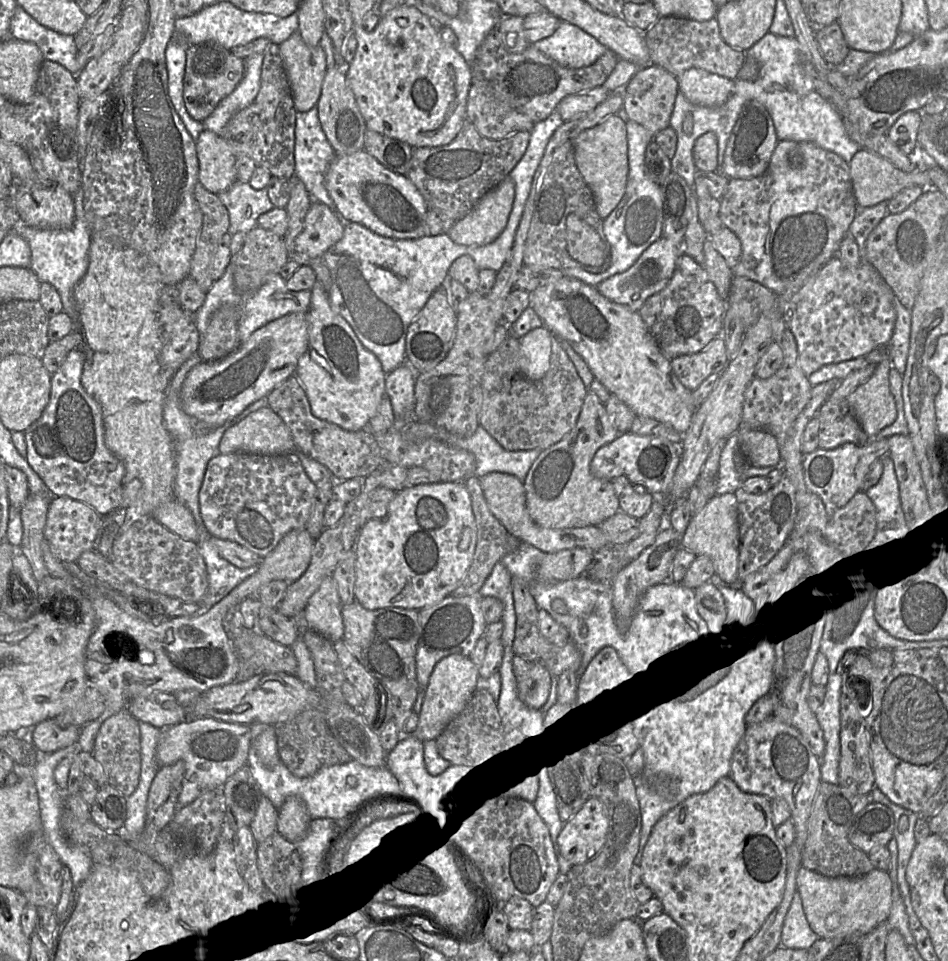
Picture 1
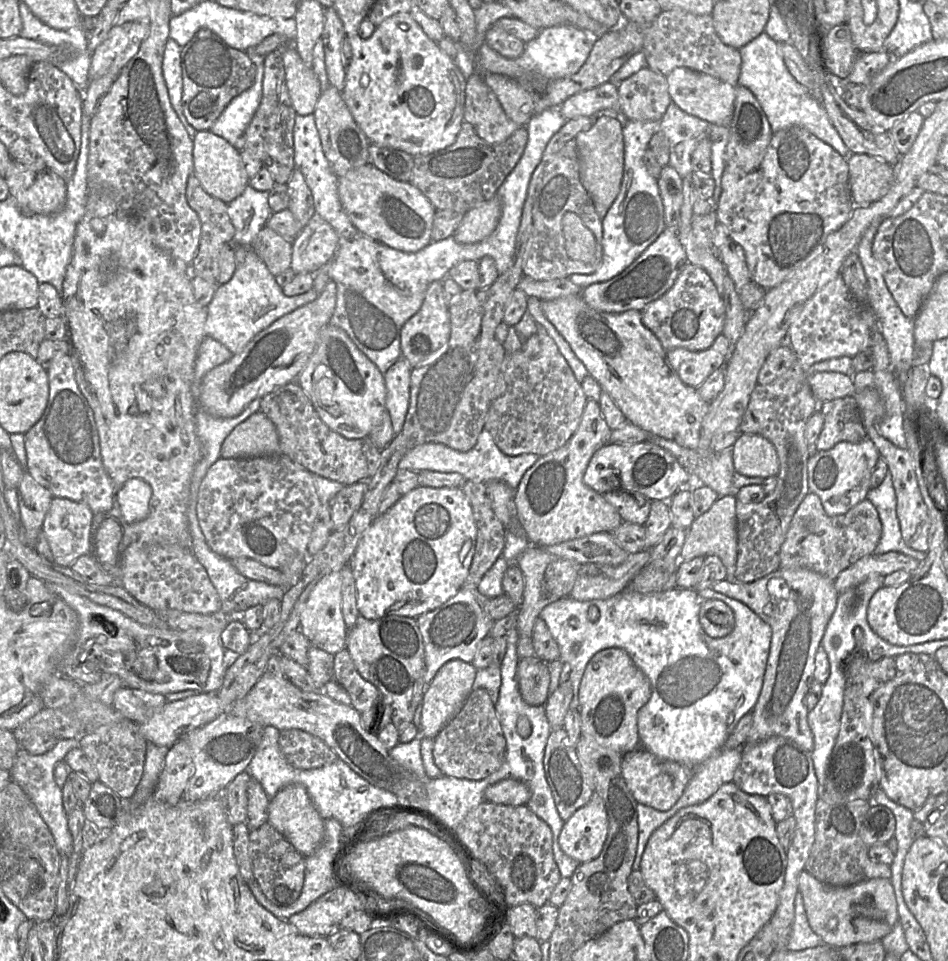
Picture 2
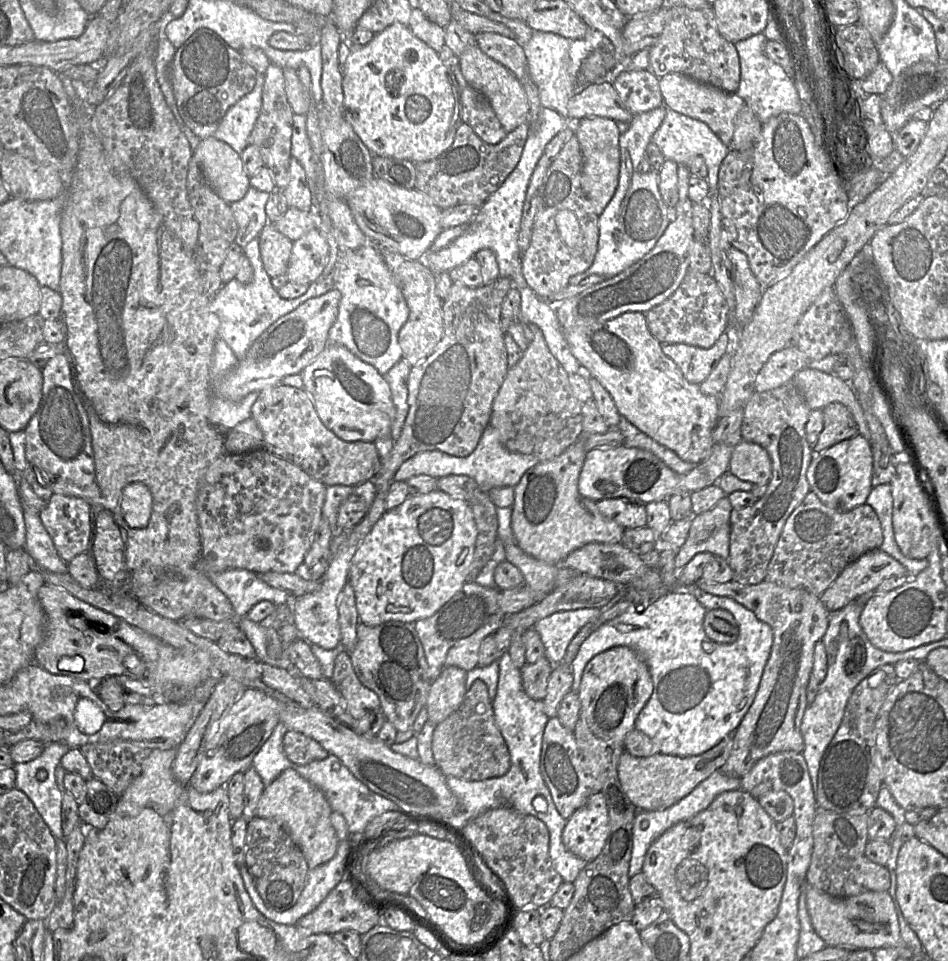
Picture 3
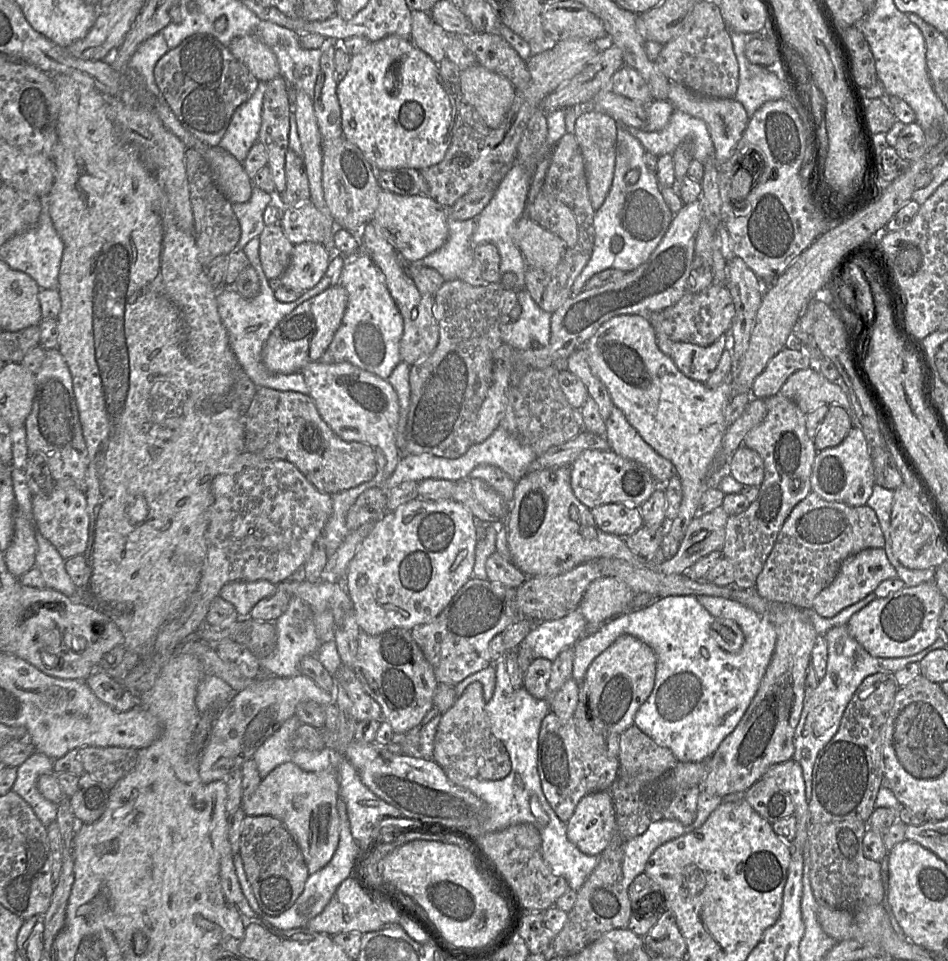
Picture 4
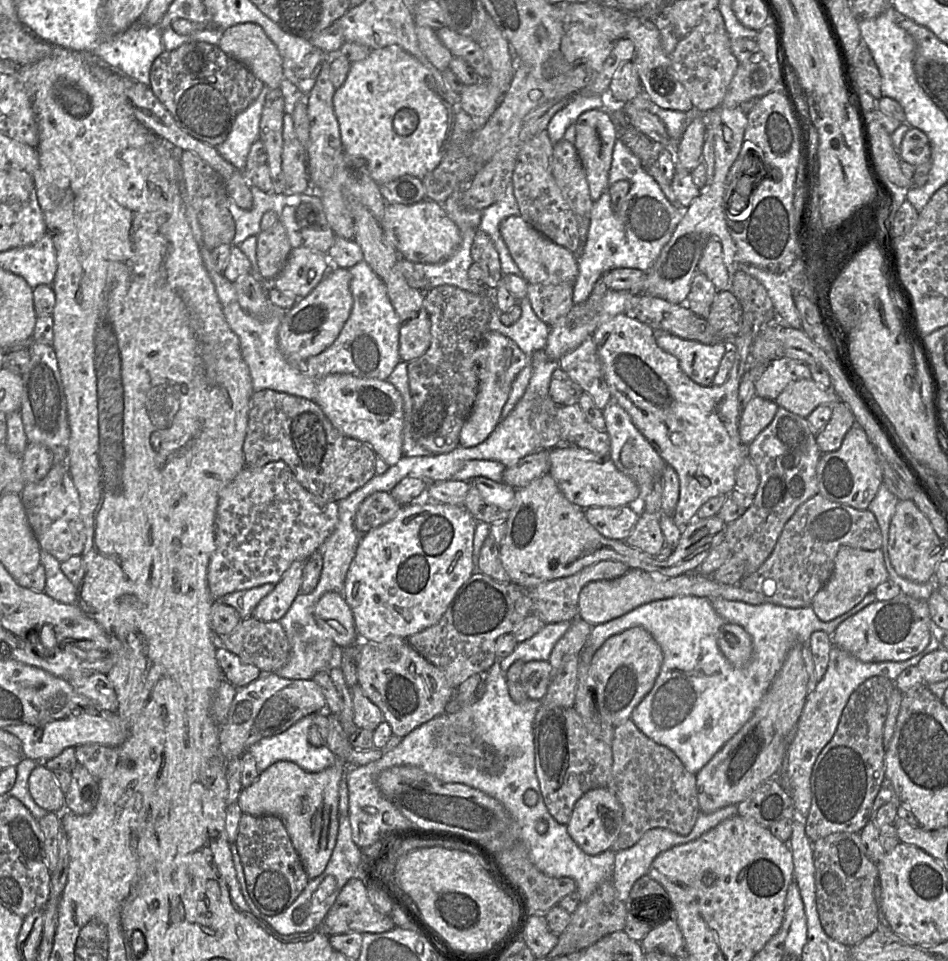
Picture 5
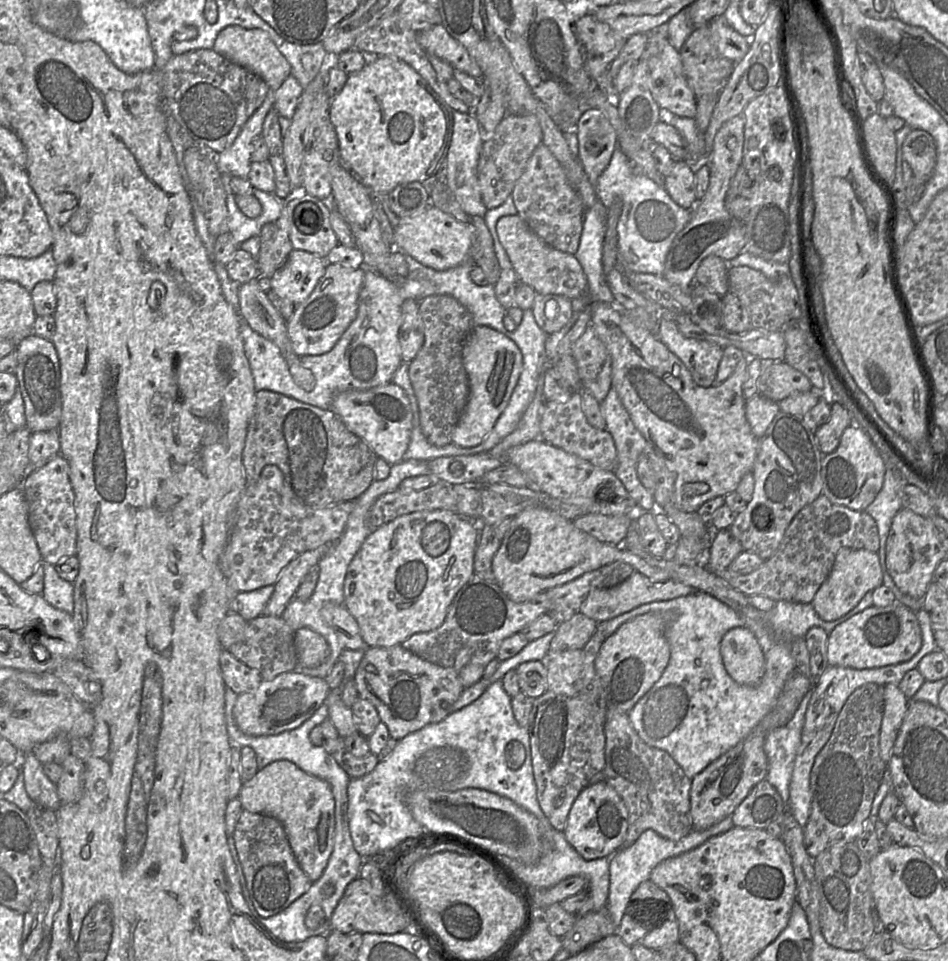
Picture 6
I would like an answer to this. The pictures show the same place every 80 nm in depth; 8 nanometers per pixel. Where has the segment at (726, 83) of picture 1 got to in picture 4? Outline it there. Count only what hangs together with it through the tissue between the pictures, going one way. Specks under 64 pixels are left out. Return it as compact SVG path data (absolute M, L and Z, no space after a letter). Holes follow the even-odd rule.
M671 82L669 85L668 101L675 110L685 112L706 123L714 144L715 159L718 165L723 164L731 157L749 121L746 110L740 102L734 98L718 99L702 96L676 82Z

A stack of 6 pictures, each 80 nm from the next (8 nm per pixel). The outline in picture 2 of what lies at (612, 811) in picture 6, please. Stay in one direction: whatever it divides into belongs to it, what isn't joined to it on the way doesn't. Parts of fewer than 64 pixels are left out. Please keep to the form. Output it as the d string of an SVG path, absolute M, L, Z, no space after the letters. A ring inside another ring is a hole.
M594 792L590 801L564 823L559 846L567 856L583 864L600 855L607 834L607 811L602 798Z

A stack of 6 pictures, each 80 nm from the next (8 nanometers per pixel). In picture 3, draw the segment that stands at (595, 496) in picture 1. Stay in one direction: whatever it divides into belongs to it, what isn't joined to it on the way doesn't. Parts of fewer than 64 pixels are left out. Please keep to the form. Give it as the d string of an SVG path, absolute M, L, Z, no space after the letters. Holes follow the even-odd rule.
M594 398L582 406L582 432L559 456L530 468L514 487L511 529L514 542L525 553L549 564L561 564L576 549L589 543L622 543L624 528L604 517L596 502L578 491L578 479L587 452L585 437L603 434L610 428L604 422Z

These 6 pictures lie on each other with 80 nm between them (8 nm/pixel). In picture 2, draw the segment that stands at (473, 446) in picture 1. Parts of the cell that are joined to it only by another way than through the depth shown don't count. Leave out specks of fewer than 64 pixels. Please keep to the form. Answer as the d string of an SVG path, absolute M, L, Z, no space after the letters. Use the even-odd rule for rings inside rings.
M483 429L478 436L476 445L467 452L456 451L443 444L427 443L410 450L399 462L399 469L414 472L434 471L443 473L458 473L466 480L477 483L501 481L514 490L519 485L526 471L536 463L540 456L534 453L508 456L500 451L493 441L491 434Z

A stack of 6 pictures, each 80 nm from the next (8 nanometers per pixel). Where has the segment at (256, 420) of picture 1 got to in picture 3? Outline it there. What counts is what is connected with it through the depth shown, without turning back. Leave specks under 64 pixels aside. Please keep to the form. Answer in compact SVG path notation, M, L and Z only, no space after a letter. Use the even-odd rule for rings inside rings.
M251 417L231 429L224 440L226 454L243 454L262 447L262 431Z

